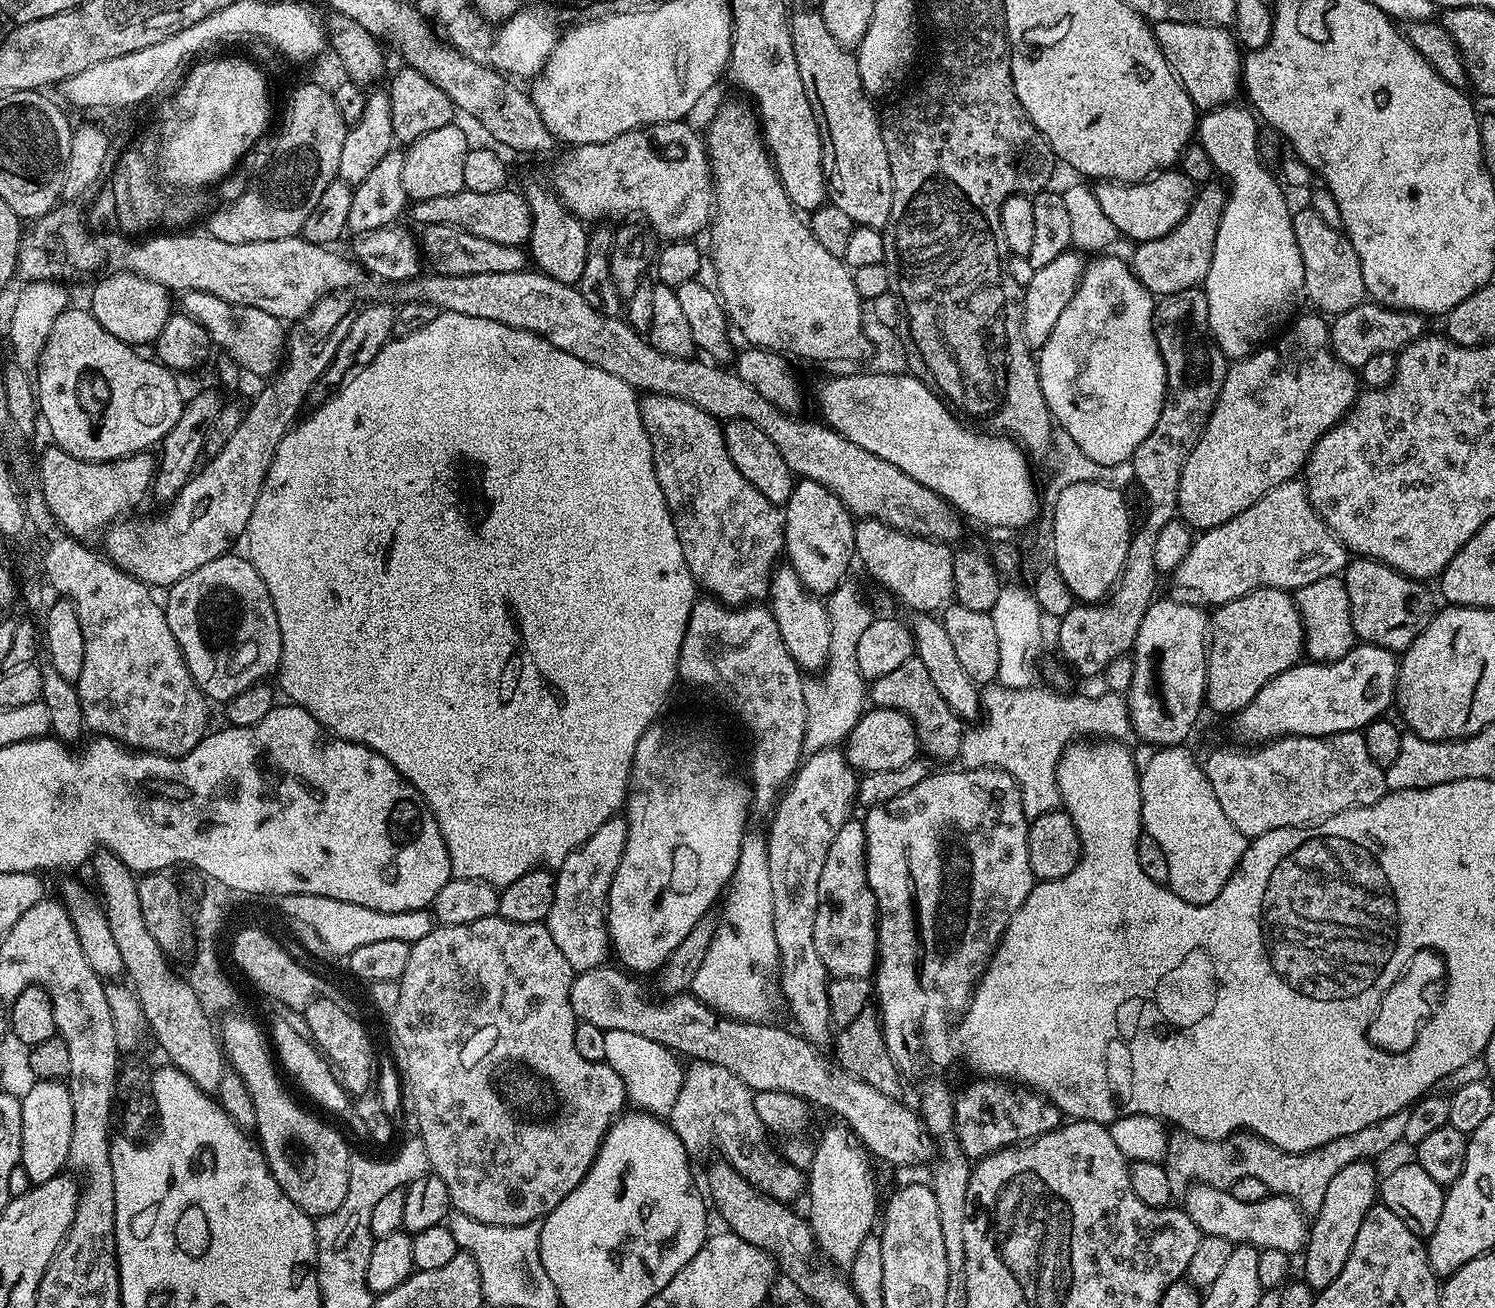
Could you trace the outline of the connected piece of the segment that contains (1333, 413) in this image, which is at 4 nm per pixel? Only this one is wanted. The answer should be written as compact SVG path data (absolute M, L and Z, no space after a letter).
M1312 315L1316 316L1304 316L1300 321L1297 319L1295 323L1291 325L1291 328L1293 327L1292 333L1290 333L1285 340L1278 341L1279 339L1277 339L1267 346L1257 347L1252 355L1244 360L1235 361L1235 363L1229 367L1228 376L1224 380L1222 390L1218 394L1214 410L1206 422L1202 438L1194 446L1190 458L1186 458L1186 466L1182 466L1182 478L1178 482L1178 502L1176 503L1176 510L1179 519L1183 520L1189 528L1193 530L1207 530L1222 526L1226 522L1230 522L1230 518L1242 514L1242 510L1250 510L1250 506L1254 506L1254 502L1258 502L1258 498L1262 498L1270 490L1274 490L1274 486L1285 484L1288 480L1297 479L1297 477L1303 473L1304 466L1308 462L1308 456L1314 450L1314 446L1317 442L1320 441L1335 424L1339 424L1340 421L1347 416L1352 405L1355 404L1358 395L1358 389L1356 389L1356 380L1358 384L1357 373L1343 364L1343 362L1336 357L1335 353L1332 352L1329 321L1325 319L1323 315Z

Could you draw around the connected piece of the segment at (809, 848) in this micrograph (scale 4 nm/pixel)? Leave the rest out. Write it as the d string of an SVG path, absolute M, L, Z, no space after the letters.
M836 746L813 752L779 797L766 836L770 891L774 893L774 938L780 955L778 988L792 1007L799 1035L817 1046L831 1045L834 1040L832 1007L828 997L830 977L814 946L818 878L822 878L822 866L826 866L830 842L834 842L834 834L848 823L853 815L852 803L855 805L857 800L858 773L848 763L847 755Z

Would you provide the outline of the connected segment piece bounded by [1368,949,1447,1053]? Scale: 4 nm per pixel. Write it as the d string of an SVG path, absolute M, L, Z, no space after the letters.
M1435 949L1416 952L1404 973L1388 988L1380 1000L1379 1007L1369 1021L1368 1040L1384 1052L1405 1052L1415 1043L1424 1021L1431 1015L1432 1006L1426 991L1437 983L1438 986L1446 975L1444 958L1439 952Z

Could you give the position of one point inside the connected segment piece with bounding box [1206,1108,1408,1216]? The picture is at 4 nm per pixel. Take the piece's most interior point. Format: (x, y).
(1301, 1176)

